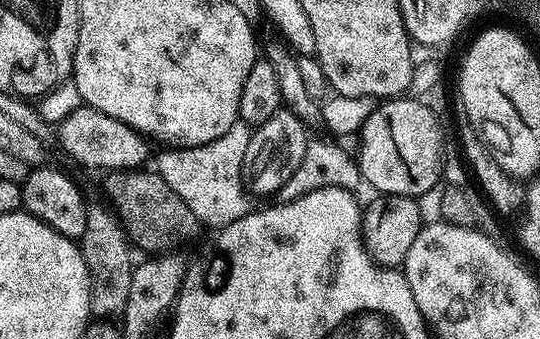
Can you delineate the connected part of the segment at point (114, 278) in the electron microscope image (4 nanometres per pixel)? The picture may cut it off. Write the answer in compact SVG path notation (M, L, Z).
M89 206L87 225L83 236L79 240L81 255L87 265L89 276L90 311L97 316L120 313L126 304L127 293L130 291L131 276L133 275L133 259L127 248L129 247L126 233L118 217L108 208Z

